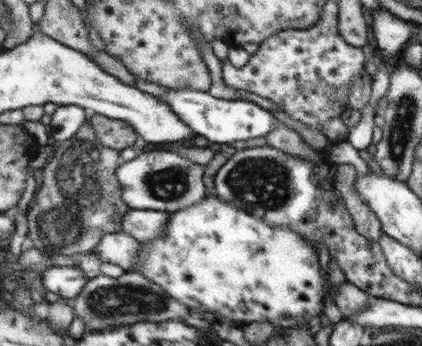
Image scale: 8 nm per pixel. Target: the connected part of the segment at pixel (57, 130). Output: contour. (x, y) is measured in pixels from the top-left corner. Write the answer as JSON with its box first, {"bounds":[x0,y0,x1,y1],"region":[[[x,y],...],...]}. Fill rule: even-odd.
{"bounds":[52,105,90,144],"region":[[[68,105],[60,106],[57,113],[53,116],[52,136],[56,138],[60,144],[72,140],[89,117],[90,111],[83,106]]]}

